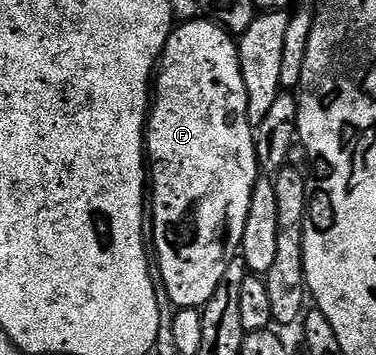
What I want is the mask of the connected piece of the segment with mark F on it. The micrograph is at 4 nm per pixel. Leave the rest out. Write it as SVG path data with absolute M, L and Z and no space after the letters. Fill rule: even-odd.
M197 17L173 26L172 35L166 41L164 54L161 55L158 64L158 74L154 79L154 98L150 103L146 128L146 163L150 168L150 239L154 244L154 254L160 262L162 281L166 281L170 301L177 309L182 307L202 309L210 301L210 297L214 297L214 289L218 289L218 281L222 281L233 254L239 252L242 229L246 229L246 213L250 213L252 190L257 179L262 175L260 166L256 162L254 124L248 116L248 98L246 97L246 81L242 81L240 48L237 40L225 27L221 27L220 24L212 22L207 17Z

